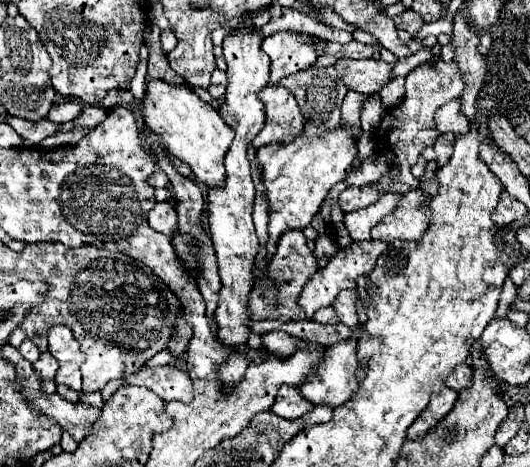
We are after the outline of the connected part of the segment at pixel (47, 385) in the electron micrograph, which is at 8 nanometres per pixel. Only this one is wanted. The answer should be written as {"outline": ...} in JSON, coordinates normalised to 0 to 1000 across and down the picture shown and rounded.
{"outline":[[[77,756],[77,764],[62,777],[62,790],[70,794],[70,803],[77,812],[77,837],[85,837],[89,846],[104,842],[104,799],[108,799],[111,782],[100,769],[100,760]]]}

